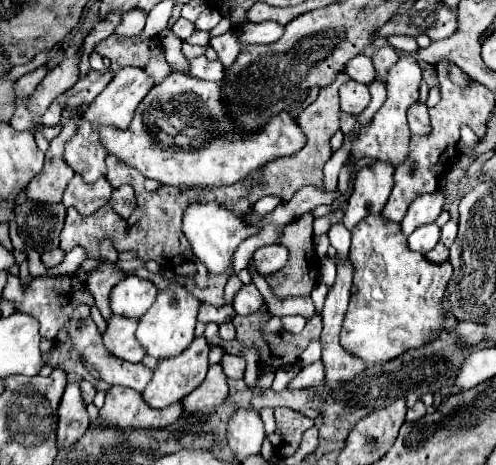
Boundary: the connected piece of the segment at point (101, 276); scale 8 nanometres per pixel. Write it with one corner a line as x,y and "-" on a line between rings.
105,261
101,263
97,269
89,271
89,277
85,281
85,287
89,289
89,293
93,295
95,299
95,307
101,311
103,319
107,319
107,315
111,313
107,309
107,299
109,299
109,293
111,289
123,279
127,277
127,273
123,269
117,269
113,263

